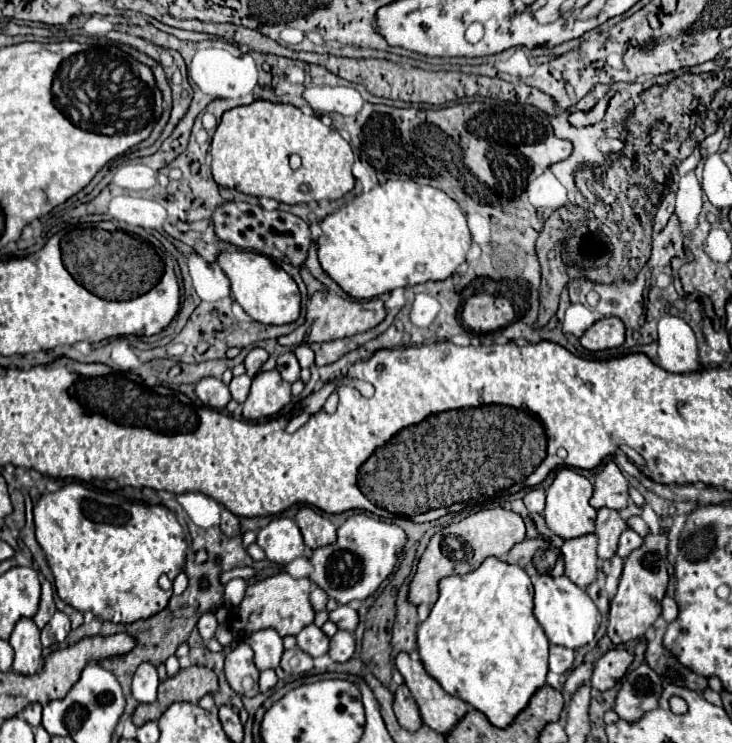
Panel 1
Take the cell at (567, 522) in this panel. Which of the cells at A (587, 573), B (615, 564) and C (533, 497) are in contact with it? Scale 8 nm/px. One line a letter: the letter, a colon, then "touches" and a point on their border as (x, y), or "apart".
A: touches (579, 536)
B: apart
C: touches (545, 501)

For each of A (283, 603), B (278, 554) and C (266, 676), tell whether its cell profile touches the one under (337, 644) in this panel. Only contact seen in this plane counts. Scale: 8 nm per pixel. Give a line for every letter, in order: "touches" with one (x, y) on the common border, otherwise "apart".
A: apart
B: apart
C: apart

